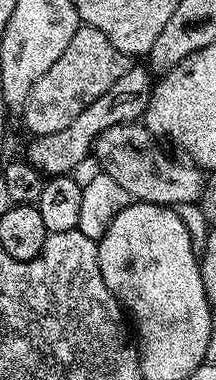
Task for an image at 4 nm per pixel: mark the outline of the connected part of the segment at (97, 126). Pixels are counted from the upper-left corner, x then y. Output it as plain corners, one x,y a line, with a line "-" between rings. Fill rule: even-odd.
128,67
127,72
121,74
121,78
117,78
117,82
113,82
113,86
109,86
109,90
105,90
97,102
85,106
85,110
81,110
81,114
77,114
77,118
65,126
65,130
34,137
25,153
27,163
47,178
68,175
77,166
77,162
81,162
81,158
92,155
95,140
106,128
138,121
147,109
153,87
152,73
146,67
143,68

